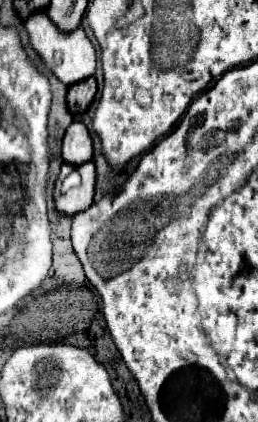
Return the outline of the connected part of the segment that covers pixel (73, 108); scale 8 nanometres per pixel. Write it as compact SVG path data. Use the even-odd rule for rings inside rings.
M88 77L86 81L80 81L78 85L72 85L68 89L68 95L66 95L70 113L72 115L84 113L90 107L94 95L96 95L96 79L94 77Z

